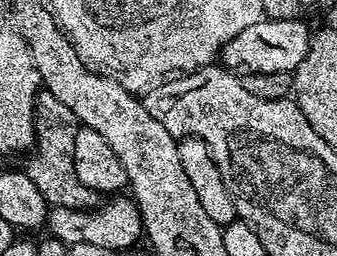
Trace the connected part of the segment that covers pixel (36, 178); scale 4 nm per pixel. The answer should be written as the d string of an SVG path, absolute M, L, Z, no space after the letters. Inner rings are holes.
M46 89L40 90L37 100L37 142L30 152L31 160L25 164L27 176L41 189L45 201L52 208L87 211L97 203L97 193L89 189L89 185L81 183L75 168L75 142L81 124L79 118L66 105L61 105L53 93Z

